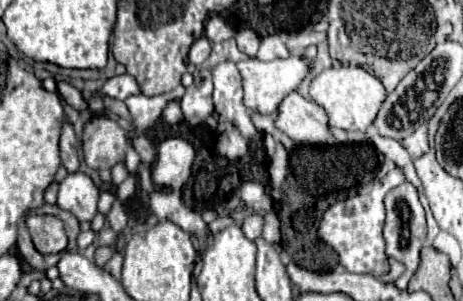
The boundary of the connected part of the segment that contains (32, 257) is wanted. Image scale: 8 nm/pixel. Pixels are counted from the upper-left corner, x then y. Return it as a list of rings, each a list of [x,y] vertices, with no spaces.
[[[25,219],[19,221],[19,239],[17,239],[17,251],[19,255],[37,271],[45,271],[53,265],[57,265],[57,261],[61,259],[61,255],[43,255],[39,253],[35,247],[33,247],[33,241],[31,241],[31,235],[25,227]]]

